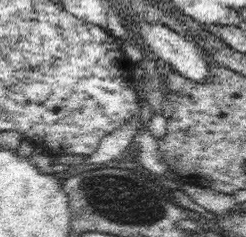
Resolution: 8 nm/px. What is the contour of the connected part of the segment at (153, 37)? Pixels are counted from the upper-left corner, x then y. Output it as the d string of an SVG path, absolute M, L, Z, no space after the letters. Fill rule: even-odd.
M162 21L137 23L136 31L143 38L145 49L171 64L172 70L183 78L203 84L211 76L208 57L199 46L167 28Z

